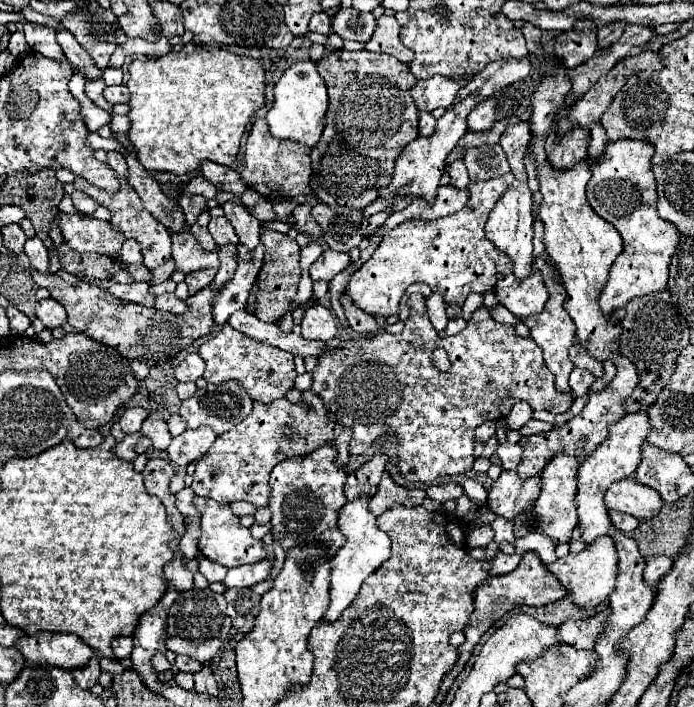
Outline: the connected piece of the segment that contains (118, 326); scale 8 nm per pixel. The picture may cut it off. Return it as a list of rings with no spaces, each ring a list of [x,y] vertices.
[[[23,253],[11,255],[11,257],[17,265],[27,267],[33,273],[35,283],[39,287],[47,287],[51,291],[51,297],[65,307],[67,317],[69,317],[69,325],[75,331],[81,331],[99,343],[107,343],[109,347],[115,347],[129,361],[143,361],[149,367],[153,367],[155,363],[165,363],[167,359],[175,357],[179,351],[187,349],[193,341],[211,333],[211,329],[213,329],[211,303],[213,303],[215,291],[211,287],[205,287],[203,291],[191,295],[187,299],[187,303],[189,303],[187,313],[177,315],[177,313],[169,313],[169,311],[147,309],[147,307],[131,303],[131,301],[115,299],[115,297],[107,295],[107,291],[103,291],[97,285],[79,283],[73,287],[57,275],[51,275],[51,273],[41,275],[35,269],[31,269],[31,265]]]

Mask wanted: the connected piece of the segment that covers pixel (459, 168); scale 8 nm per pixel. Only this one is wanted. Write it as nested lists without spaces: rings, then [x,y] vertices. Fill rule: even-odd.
[[[455,161],[451,163],[449,167],[449,175],[451,175],[451,185],[455,189],[465,189],[467,183],[469,183],[469,177],[467,177],[467,169],[463,165],[463,161]]]

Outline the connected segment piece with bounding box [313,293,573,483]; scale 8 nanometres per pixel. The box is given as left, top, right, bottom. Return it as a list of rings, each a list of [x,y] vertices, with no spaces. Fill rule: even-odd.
[[[413,293],[407,301],[409,305],[409,317],[405,321],[405,327],[401,333],[397,335],[377,335],[377,337],[371,337],[371,339],[357,339],[357,341],[347,341],[343,343],[343,347],[337,347],[335,353],[325,353],[319,361],[317,361],[317,367],[313,371],[313,391],[325,401],[325,407],[327,407],[327,413],[329,413],[329,419],[333,419],[335,423],[343,425],[343,427],[351,427],[353,429],[353,437],[351,437],[351,443],[349,443],[349,453],[351,455],[361,455],[367,451],[367,447],[379,437],[383,435],[385,431],[391,431],[391,433],[397,433],[399,435],[399,441],[401,441],[401,447],[397,451],[397,457],[399,457],[399,471],[403,473],[403,477],[409,481],[409,483],[429,483],[433,481],[435,477],[439,475],[455,475],[455,473],[467,473],[471,471],[473,467],[473,435],[475,435],[475,427],[479,427],[481,423],[485,421],[495,421],[495,419],[503,419],[507,417],[507,413],[511,411],[511,407],[517,403],[517,401],[527,401],[535,411],[551,411],[551,413],[565,413],[569,411],[569,407],[573,405],[573,397],[571,395],[565,395],[565,393],[559,393],[555,389],[555,381],[553,381],[553,375],[551,371],[547,369],[545,361],[543,361],[543,351],[537,347],[537,343],[531,339],[531,337],[519,337],[515,333],[515,329],[511,325],[501,325],[497,321],[493,321],[491,313],[487,309],[477,309],[473,313],[473,317],[469,319],[467,327],[453,335],[453,337],[439,337],[437,331],[433,329],[433,325],[429,323],[429,317],[427,317],[427,309],[425,309],[425,297],[419,295],[419,293]],[[437,347],[443,347],[447,349],[447,355],[449,355],[449,361],[451,361],[451,367],[447,371],[439,371],[435,365],[433,365],[433,351]]]

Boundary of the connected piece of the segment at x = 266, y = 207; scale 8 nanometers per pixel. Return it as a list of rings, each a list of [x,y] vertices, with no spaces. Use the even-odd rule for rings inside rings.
[[[261,199],[259,205],[257,205],[257,207],[251,207],[249,211],[251,211],[259,221],[273,221],[273,219],[275,219],[271,201],[267,201],[267,199]]]

